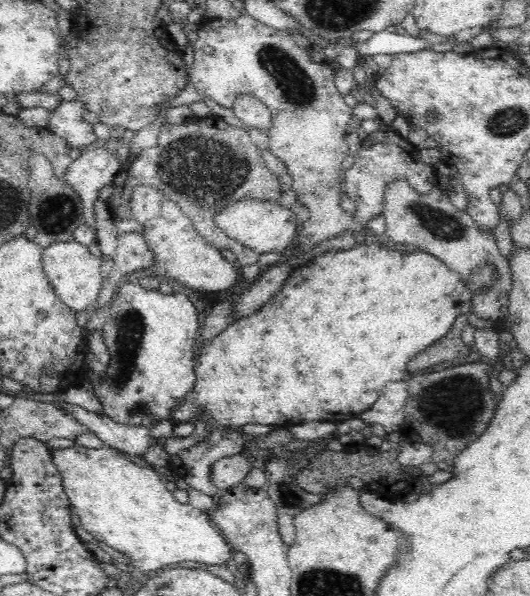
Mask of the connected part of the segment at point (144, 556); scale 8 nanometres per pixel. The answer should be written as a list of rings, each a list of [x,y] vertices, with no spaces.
[[[75,444],[72,447],[55,448],[51,453],[52,462],[62,476],[65,494],[83,528],[97,541],[127,555],[129,562],[141,572],[151,575],[165,569],[168,564],[183,560],[223,566],[229,558],[233,558],[233,549],[226,538],[211,526],[210,511],[177,502],[174,493],[167,491],[155,469],[139,466],[126,453],[105,446],[86,448]]]

